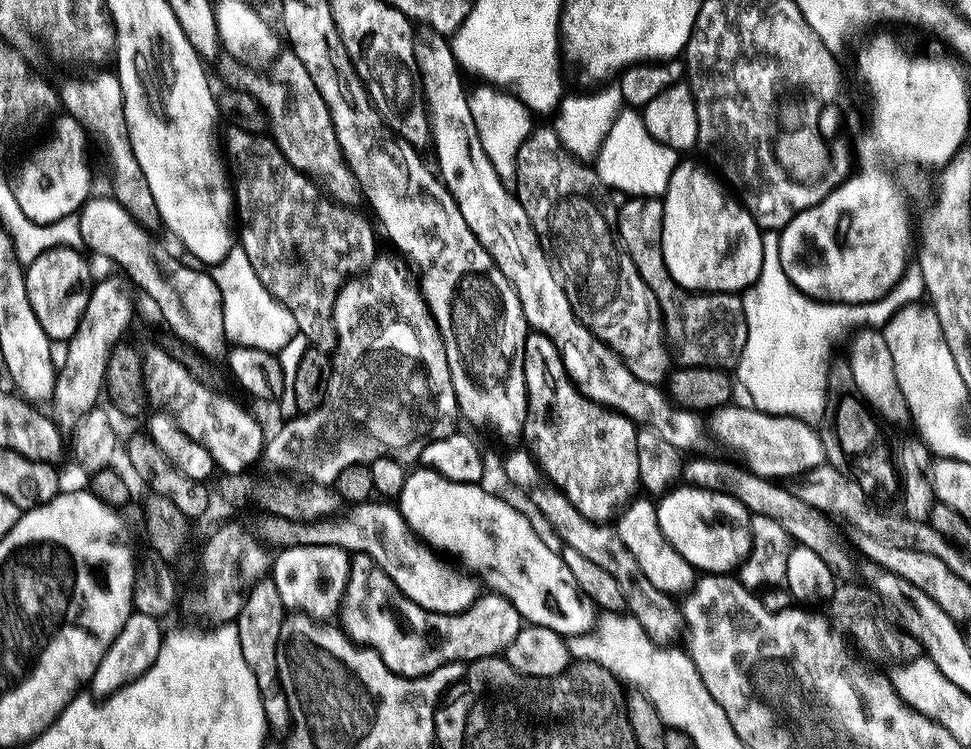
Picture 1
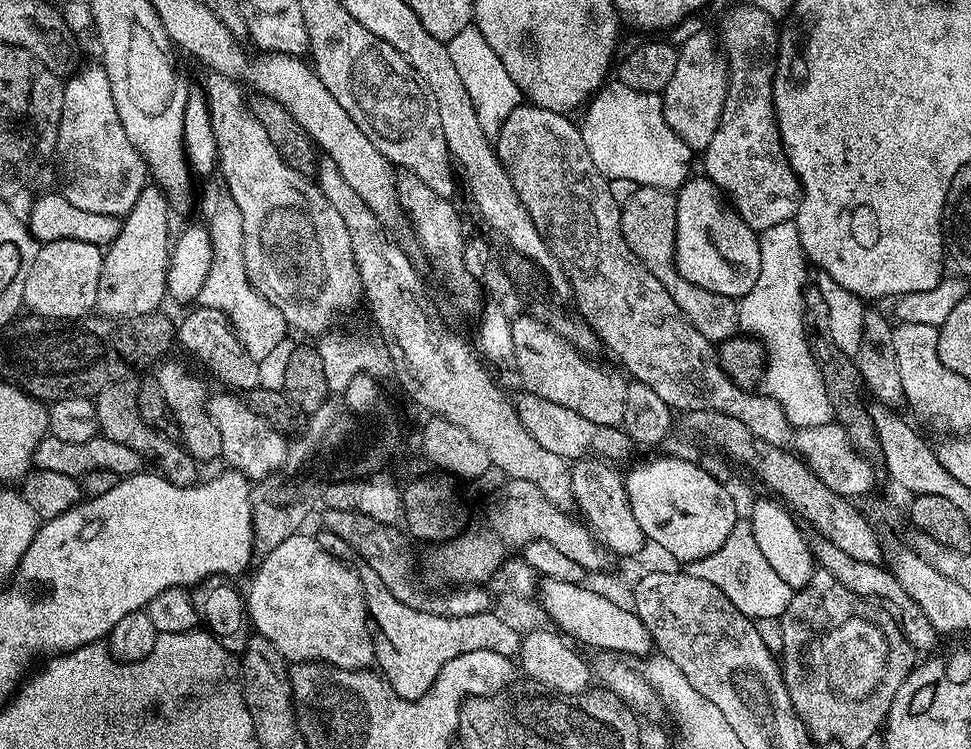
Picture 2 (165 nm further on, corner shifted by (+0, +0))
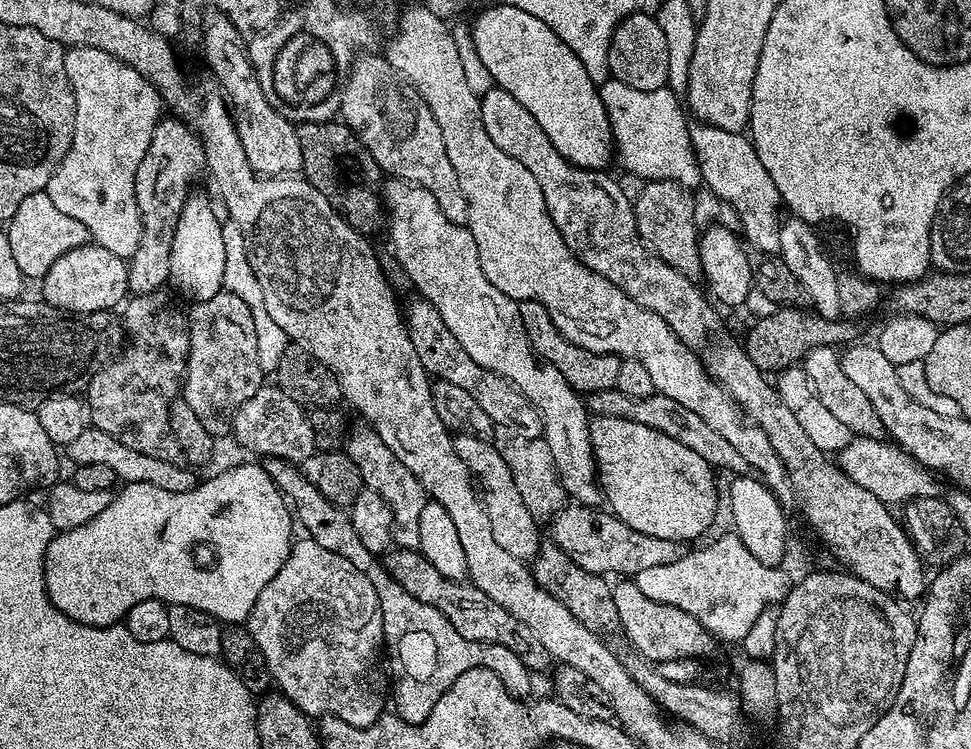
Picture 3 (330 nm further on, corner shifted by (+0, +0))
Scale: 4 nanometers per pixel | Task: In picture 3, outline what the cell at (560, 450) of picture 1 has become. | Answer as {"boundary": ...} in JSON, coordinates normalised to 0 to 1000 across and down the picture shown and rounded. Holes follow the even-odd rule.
{"boundary":[[[538,401],[535,402],[535,409],[544,455],[548,459],[553,475],[561,486],[571,489],[571,494],[575,494],[575,499],[579,499],[579,505],[583,505],[583,510],[588,518],[592,518],[598,526],[605,526],[619,523],[622,518],[634,515],[639,477],[631,475],[629,470],[609,470],[599,467],[599,462],[591,462],[591,457],[584,454],[575,441],[575,435],[571,435],[571,430],[566,425],[562,409],[558,409],[558,403]]]}

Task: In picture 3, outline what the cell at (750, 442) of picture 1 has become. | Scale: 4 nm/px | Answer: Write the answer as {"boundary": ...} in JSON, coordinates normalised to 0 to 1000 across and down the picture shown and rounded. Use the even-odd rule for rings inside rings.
{"boundary":[[[882,582],[874,586],[873,594],[870,598],[864,599],[863,618],[865,626],[871,632],[880,644],[884,644],[884,649],[888,649],[888,654],[896,654],[896,660],[900,660],[909,673],[916,676],[930,676],[936,668],[944,668],[951,662],[968,662],[968,646],[965,637],[959,625],[953,625],[951,619],[935,607],[930,598],[924,595],[922,591],[913,590],[911,586],[901,587],[895,582]]]}

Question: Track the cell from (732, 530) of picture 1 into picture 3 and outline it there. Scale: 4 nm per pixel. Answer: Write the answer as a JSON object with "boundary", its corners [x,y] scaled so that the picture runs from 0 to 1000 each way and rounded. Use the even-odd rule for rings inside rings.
{"boundary":[[[610,555],[606,562],[606,573],[610,603],[614,609],[616,645],[631,689],[661,713],[674,713],[674,718],[690,718],[701,724],[719,720],[732,702],[737,689],[737,641],[733,637],[735,626],[719,611],[715,601],[649,558]]]}

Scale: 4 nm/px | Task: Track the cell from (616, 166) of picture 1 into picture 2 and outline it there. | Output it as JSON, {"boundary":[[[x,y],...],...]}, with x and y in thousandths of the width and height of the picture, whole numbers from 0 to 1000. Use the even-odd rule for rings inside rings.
{"boundary":[[[626,109],[605,135],[600,150],[601,162],[598,159],[595,166],[599,190],[604,190],[604,202],[608,204],[612,222],[616,222],[616,227],[627,242],[648,240],[651,248],[660,251],[674,248],[699,254],[709,240],[715,204],[711,195],[706,195],[706,190],[702,190],[702,184],[698,184],[698,179],[694,179],[694,174],[690,174],[690,163],[686,163],[684,156],[683,132],[677,124],[649,120],[649,115],[644,112]]]}

